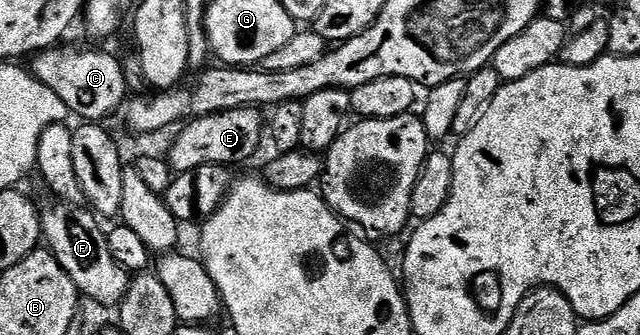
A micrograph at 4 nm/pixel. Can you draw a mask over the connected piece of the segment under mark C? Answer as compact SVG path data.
M56 45L38 52L30 60L31 74L65 101L72 116L80 115L83 121L107 121L103 119L109 118L115 110L116 114L129 95L120 60L107 51L78 51L75 47L63 46Z

